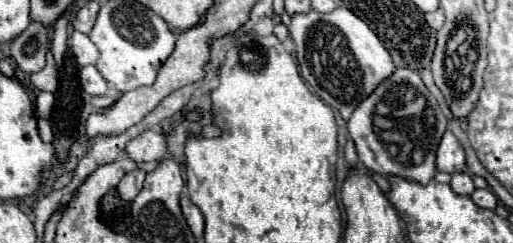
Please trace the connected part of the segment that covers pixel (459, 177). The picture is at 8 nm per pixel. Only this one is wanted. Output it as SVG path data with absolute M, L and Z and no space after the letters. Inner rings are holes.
M460 172L460 174L452 174L452 182L450 182L452 190L456 194L464 194L464 196L470 196L474 192L474 184L472 184L472 176L466 174L466 172Z

